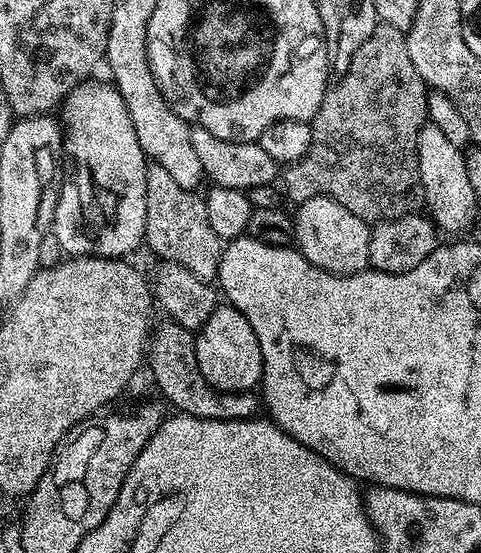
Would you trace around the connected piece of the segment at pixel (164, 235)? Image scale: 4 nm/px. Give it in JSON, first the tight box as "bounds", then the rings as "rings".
{"bounds":[143,163,223,284],"rings":[[[149,163],[147,169],[147,217],[143,243],[146,248],[149,246],[158,255],[158,260],[183,265],[183,269],[195,273],[195,277],[208,284],[214,282],[217,270],[222,270],[223,267],[223,241],[215,233],[215,229],[211,229],[204,198],[197,191],[183,189],[183,185],[176,183],[167,174],[167,169],[163,169],[163,165],[158,163]]]}

